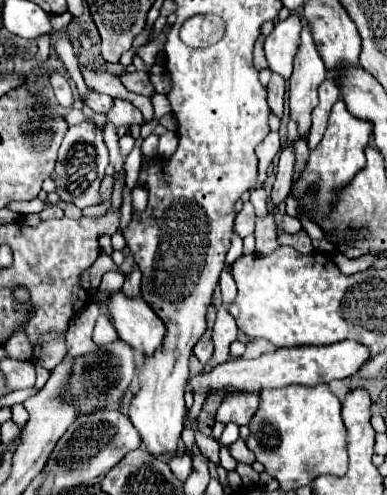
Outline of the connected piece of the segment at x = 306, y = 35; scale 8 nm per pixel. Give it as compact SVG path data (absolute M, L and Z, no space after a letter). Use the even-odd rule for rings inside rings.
M305 23L301 31L301 43L293 61L293 75L289 79L289 101L291 117L297 119L301 137L309 133L311 111L317 105L317 87L325 81L327 71L315 49L311 25Z

